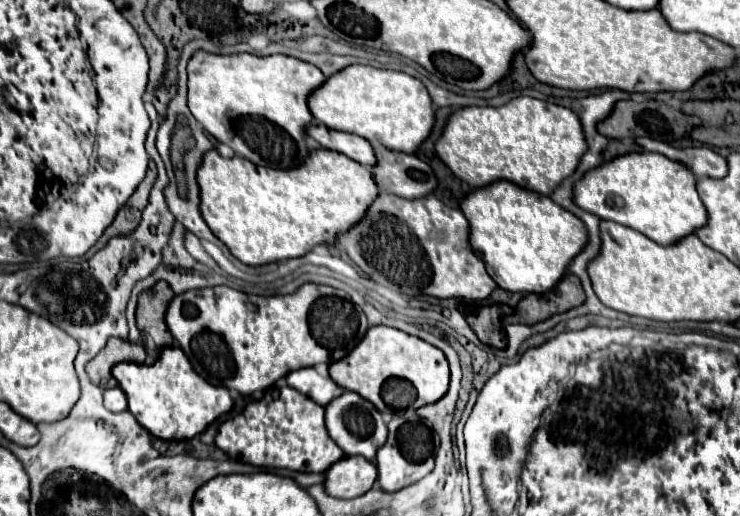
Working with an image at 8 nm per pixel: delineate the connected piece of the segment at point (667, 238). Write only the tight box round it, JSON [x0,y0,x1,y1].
[574,152,708,244]

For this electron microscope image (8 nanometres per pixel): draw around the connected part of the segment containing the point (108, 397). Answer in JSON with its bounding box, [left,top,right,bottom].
[104,388,128,412]

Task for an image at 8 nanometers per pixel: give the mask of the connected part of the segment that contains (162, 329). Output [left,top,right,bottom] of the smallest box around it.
[136,282,174,364]

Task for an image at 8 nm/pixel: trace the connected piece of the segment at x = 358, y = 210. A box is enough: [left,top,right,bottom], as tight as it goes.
[198,150,380,266]

